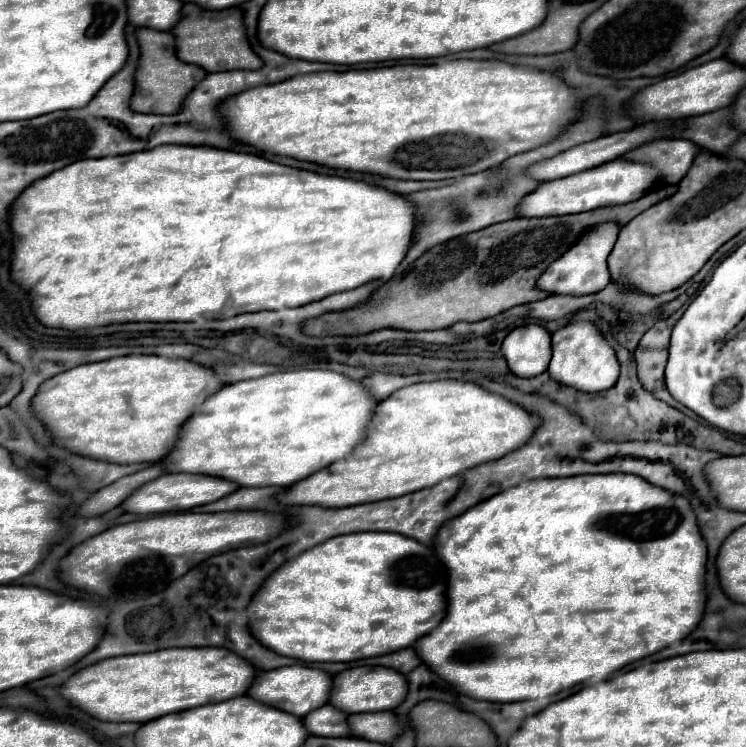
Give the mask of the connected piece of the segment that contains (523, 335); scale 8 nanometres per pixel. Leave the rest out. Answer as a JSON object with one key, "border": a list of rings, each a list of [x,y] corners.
{"border":[[[522,324],[508,332],[502,342],[508,368],[520,378],[532,378],[548,368],[552,356],[552,336],[540,324]]]}

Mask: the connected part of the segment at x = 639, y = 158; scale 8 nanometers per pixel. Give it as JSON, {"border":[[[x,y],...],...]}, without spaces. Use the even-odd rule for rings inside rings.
{"border":[[[668,138],[668,140],[656,140],[650,144],[644,144],[632,152],[628,152],[624,158],[634,162],[650,162],[660,170],[660,178],[664,178],[662,184],[678,184],[682,176],[688,172],[694,154],[698,146],[684,138]]]}

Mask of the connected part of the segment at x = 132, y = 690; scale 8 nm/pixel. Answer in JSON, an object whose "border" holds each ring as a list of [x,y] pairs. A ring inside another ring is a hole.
{"border":[[[166,648],[96,662],[64,684],[64,698],[98,720],[144,724],[164,714],[244,696],[256,674],[260,674],[260,670],[246,658],[224,648]]]}

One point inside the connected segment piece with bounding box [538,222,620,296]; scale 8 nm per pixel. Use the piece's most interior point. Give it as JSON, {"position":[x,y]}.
{"position":[582,270]}

